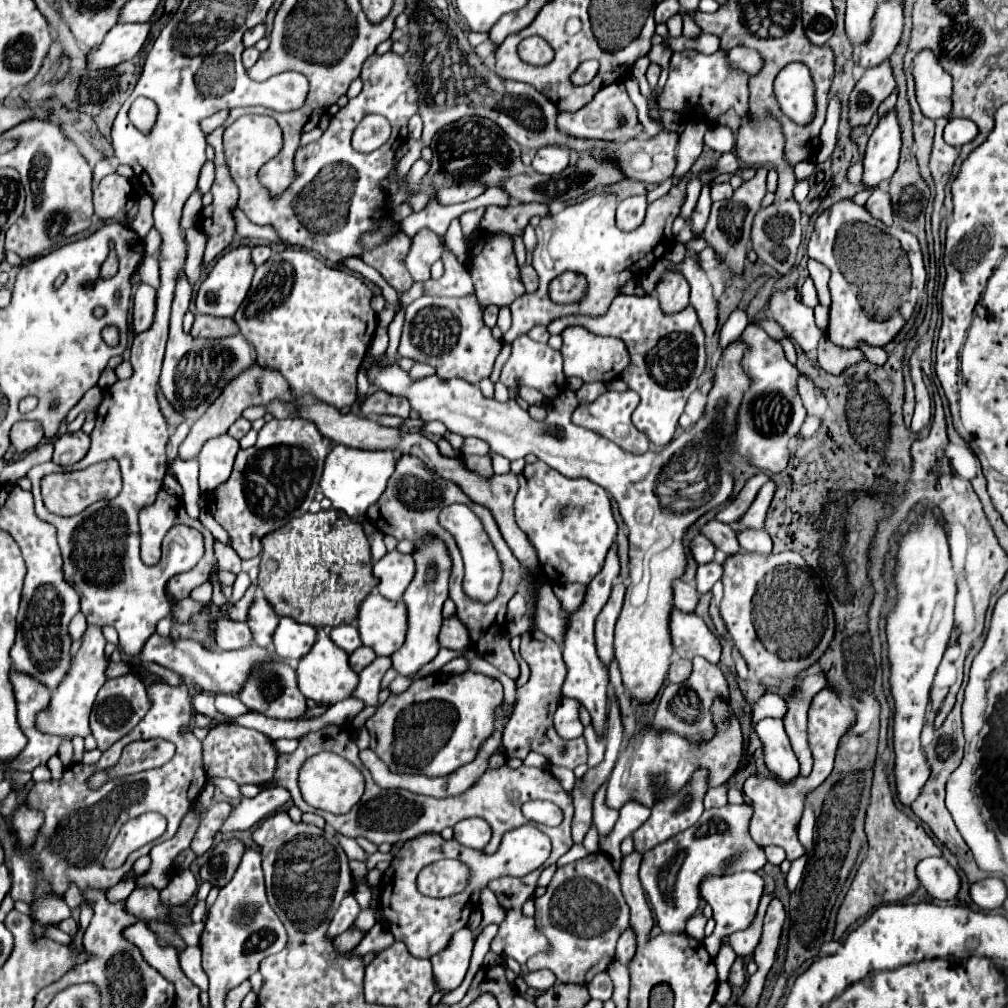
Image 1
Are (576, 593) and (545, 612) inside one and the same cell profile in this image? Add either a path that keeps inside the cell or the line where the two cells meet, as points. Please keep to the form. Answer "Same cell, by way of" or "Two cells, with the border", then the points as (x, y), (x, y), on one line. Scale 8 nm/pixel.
Two cells, with the border (552, 586), (553, 591), (556, 593), (556, 596), (560, 599), (560, 602), (562, 603), (562, 608), (568, 614)

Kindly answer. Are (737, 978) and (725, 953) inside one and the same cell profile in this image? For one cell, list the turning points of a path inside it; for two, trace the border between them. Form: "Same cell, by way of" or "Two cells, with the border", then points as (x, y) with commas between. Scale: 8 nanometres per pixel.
Two cells, with the border (729, 982), (730, 972), (737, 957)

